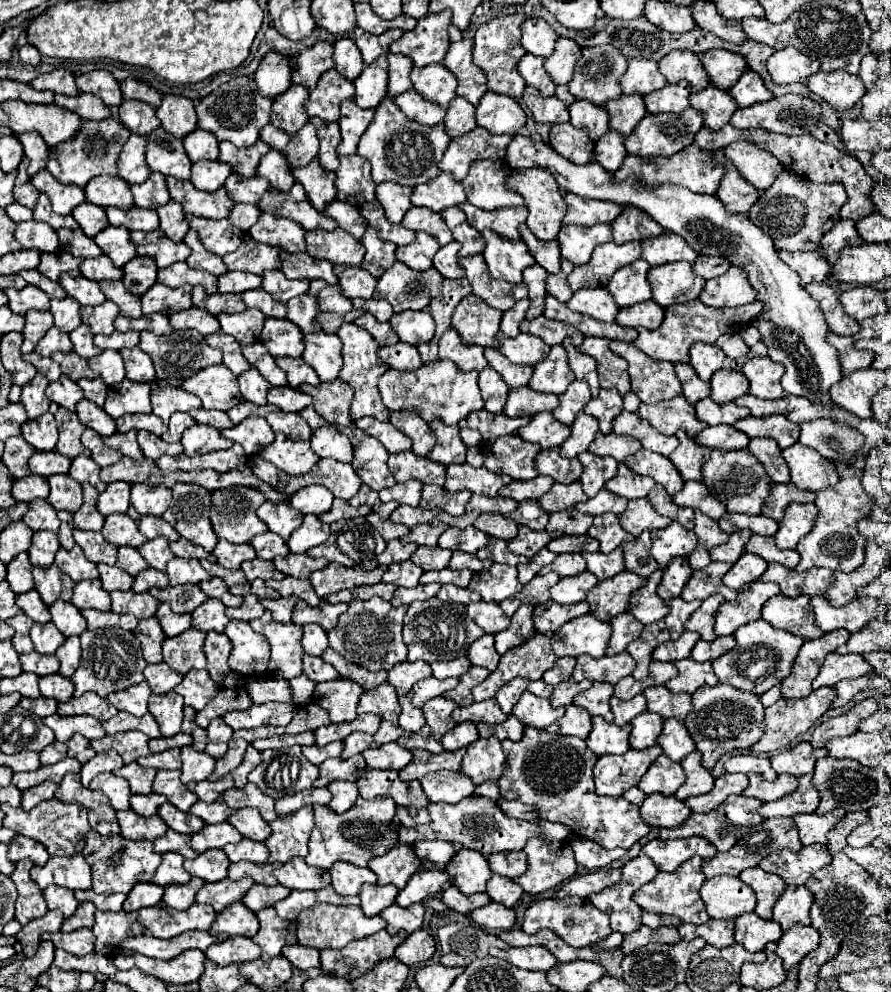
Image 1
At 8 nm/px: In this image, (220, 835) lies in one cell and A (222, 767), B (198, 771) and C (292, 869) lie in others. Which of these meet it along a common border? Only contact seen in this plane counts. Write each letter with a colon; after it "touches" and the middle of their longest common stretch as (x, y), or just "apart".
A: apart
B: apart
C: apart

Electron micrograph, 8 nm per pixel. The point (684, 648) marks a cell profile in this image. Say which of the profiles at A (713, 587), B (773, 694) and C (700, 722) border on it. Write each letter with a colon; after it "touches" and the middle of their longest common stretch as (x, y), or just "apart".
A: apart
B: apart
C: apart

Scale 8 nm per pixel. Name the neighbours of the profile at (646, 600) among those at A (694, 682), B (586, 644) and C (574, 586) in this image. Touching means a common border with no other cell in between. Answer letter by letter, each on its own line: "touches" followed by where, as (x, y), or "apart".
A: apart
B: apart
C: apart

